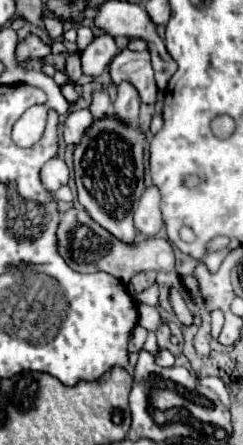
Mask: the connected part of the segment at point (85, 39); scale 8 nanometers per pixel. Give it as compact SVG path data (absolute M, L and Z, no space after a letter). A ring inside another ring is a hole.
M77 27L77 51L75 51L75 55L81 55L81 51L89 45L93 41L93 33L91 33L91 29L89 27Z

